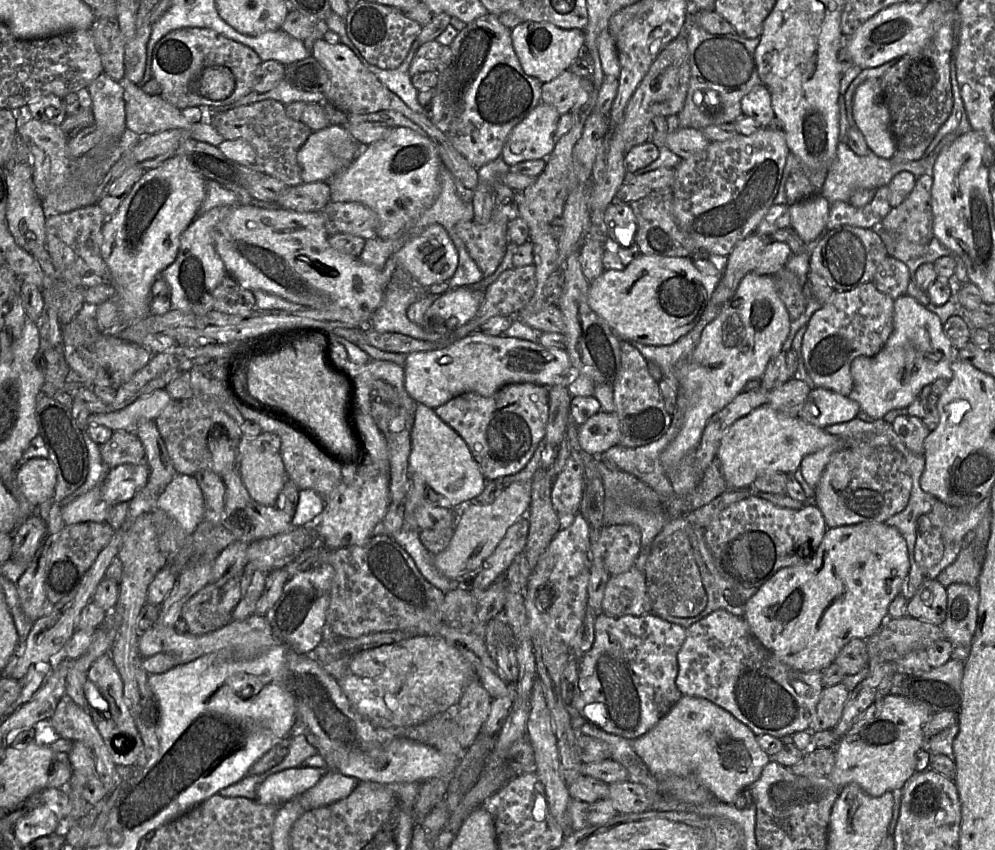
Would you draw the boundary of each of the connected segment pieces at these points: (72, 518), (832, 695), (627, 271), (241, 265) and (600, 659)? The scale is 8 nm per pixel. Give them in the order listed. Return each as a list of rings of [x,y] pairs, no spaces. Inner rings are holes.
[[[99,483],[86,494],[73,502],[62,506],[61,516],[65,525],[83,522],[106,522],[113,506],[106,503],[102,497]]]
[[[843,682],[825,687],[817,705],[810,731],[818,732],[834,729],[842,717],[850,693]]]
[[[640,253],[624,269],[604,270],[589,283],[588,303],[622,340],[669,345],[696,326],[721,278],[701,273],[689,257]]]
[[[254,203],[233,206],[215,230],[215,249],[227,272],[245,289],[263,290],[302,306],[348,308],[374,314],[384,290],[381,273],[329,244],[321,212],[267,209]]]
[[[601,613],[594,630],[593,646],[578,663],[576,709],[606,732],[636,739],[653,728],[682,696],[676,686],[677,655],[686,629],[652,613],[618,618]]]

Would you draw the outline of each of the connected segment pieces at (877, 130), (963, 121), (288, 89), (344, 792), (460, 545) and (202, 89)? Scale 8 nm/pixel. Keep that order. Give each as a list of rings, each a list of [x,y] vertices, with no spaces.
[[[868,79],[858,86],[853,97],[853,117],[869,149],[878,157],[891,159],[898,148],[880,79]]]
[[[951,57],[950,61],[950,79],[953,93],[953,109],[947,119],[947,121],[941,126],[939,131],[936,133],[931,143],[928,145],[924,152],[924,157],[932,152],[939,142],[947,135],[954,135],[956,138],[967,133],[972,128],[970,126],[967,113],[964,107],[964,102],[961,98],[961,92],[958,85],[957,75],[956,75],[956,57],[954,57],[954,62]]]
[[[283,78],[278,85],[269,91],[262,93],[251,92],[250,94],[224,107],[209,107],[207,105],[201,105],[199,108],[202,112],[205,110],[208,111],[209,109],[223,111],[236,106],[264,99],[274,99],[283,103],[284,105],[296,101],[304,101],[306,103],[322,103],[325,101],[323,92],[307,92],[300,90],[292,86],[287,80]]]
[[[331,771],[297,799],[306,811],[317,809],[346,798],[359,786],[359,783],[363,783],[363,781]]]
[[[514,482],[514,483],[510,484],[509,486],[505,487],[502,490],[502,492],[500,493],[500,495],[491,504],[481,505],[481,504],[478,504],[478,503],[470,502],[467,505],[465,505],[464,508],[453,508],[453,509],[461,509],[461,515],[460,515],[460,518],[458,520],[454,536],[453,536],[452,540],[450,541],[450,543],[448,544],[448,546],[442,552],[440,552],[439,554],[432,555],[433,563],[434,563],[435,567],[438,569],[438,571],[441,574],[443,574],[445,577],[449,578],[450,580],[453,580],[455,582],[464,582],[464,579],[466,577],[470,577],[476,571],[478,571],[478,569],[480,568],[482,563],[494,552],[497,545],[500,543],[500,541],[505,536],[508,528],[510,526],[512,526],[519,518],[527,515],[530,503],[531,503],[531,483]]]
[[[211,66],[203,69],[198,79],[191,84],[193,91],[209,99],[222,99],[234,88],[234,77],[229,69]]]

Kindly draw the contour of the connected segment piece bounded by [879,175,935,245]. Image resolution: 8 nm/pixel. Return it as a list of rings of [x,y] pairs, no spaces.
[[[930,175],[918,177],[908,197],[891,209],[879,228],[886,233],[903,235],[914,244],[928,245],[935,237],[931,205],[932,183]]]

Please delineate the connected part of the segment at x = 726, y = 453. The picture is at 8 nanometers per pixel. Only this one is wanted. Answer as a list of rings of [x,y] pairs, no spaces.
[[[767,403],[739,418],[727,428],[720,440],[716,457],[720,462],[724,479],[730,489],[750,489],[754,480],[765,472],[776,471],[794,474],[799,470],[806,455],[819,451],[837,440],[841,440],[839,436],[831,435],[825,429],[814,426],[802,420],[799,416],[789,416],[777,411]]]

